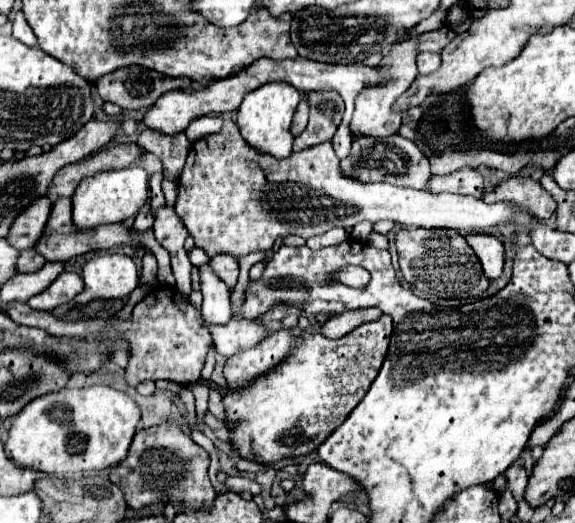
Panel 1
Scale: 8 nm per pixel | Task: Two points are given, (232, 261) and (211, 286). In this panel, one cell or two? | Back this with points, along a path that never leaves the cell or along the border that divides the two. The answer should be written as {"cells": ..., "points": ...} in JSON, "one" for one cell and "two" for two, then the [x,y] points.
{"cells":"two","points":[[209,262],[211,264],[211,267],[213,268],[213,271],[227,285],[231,287]]}

